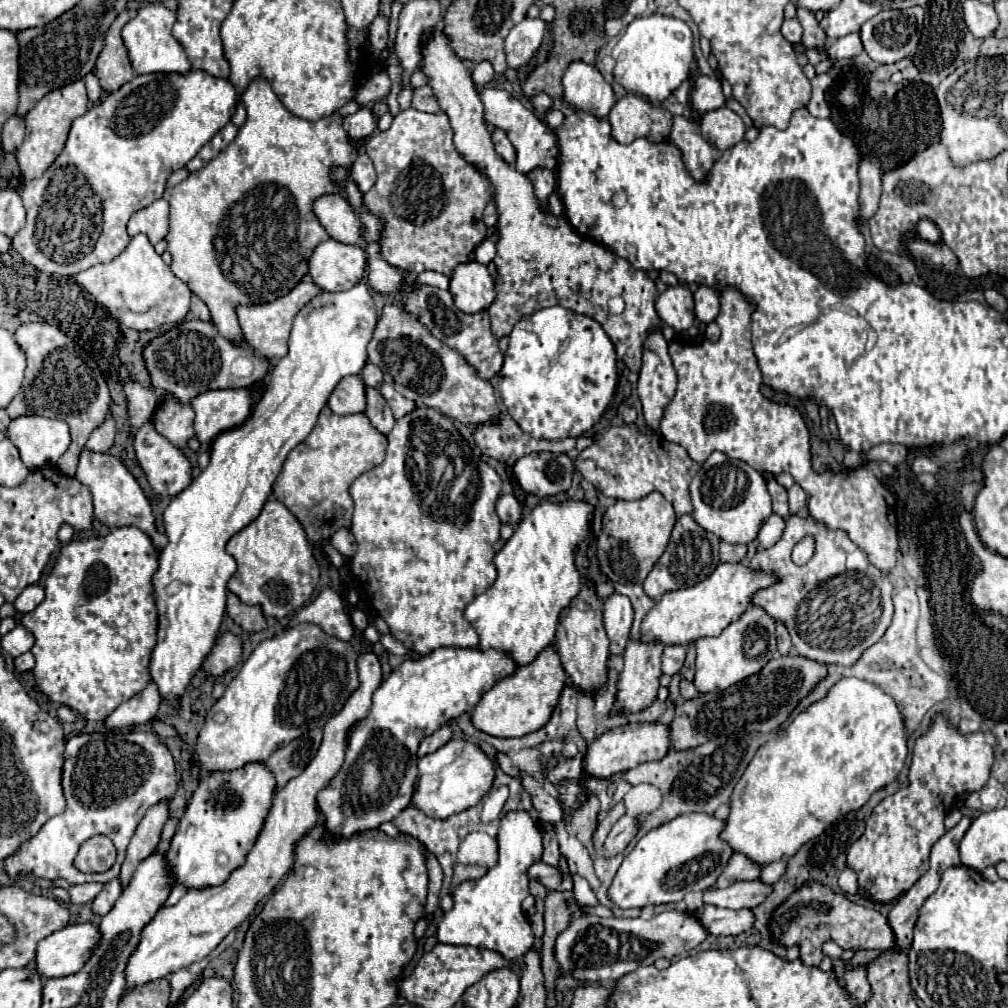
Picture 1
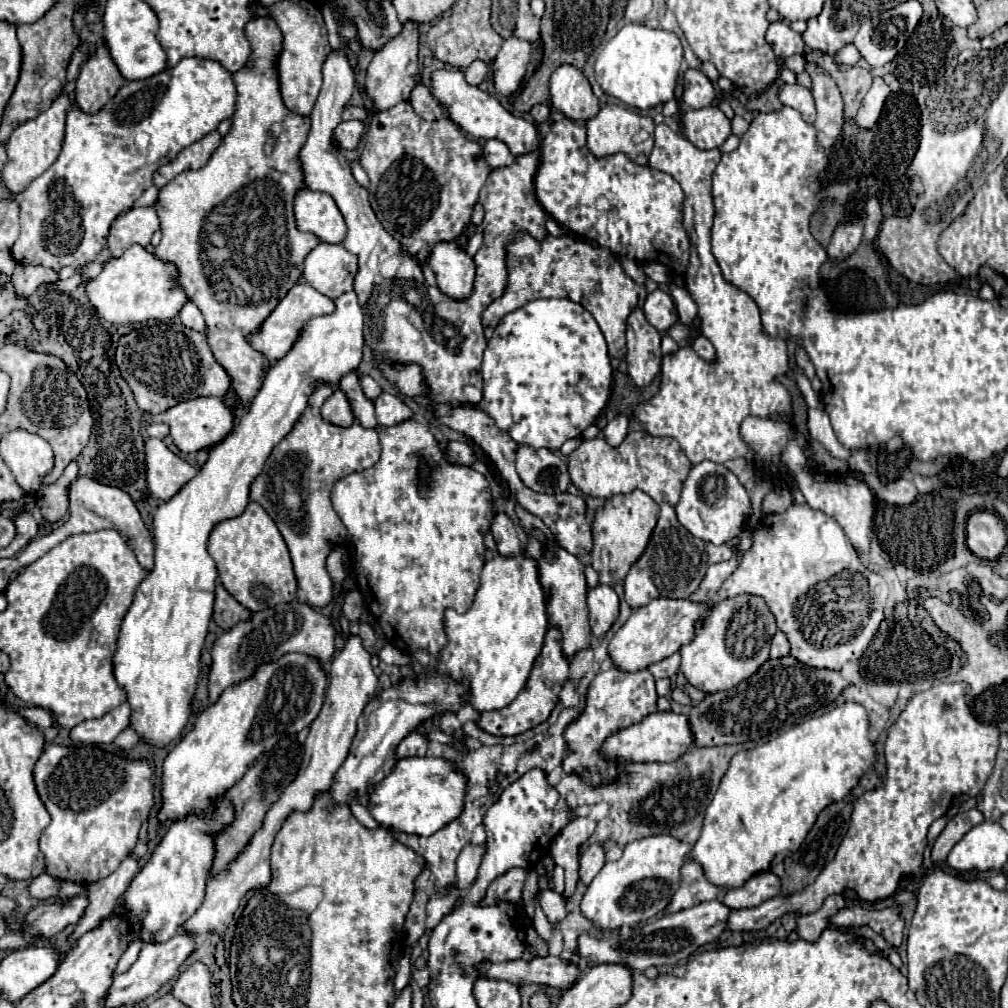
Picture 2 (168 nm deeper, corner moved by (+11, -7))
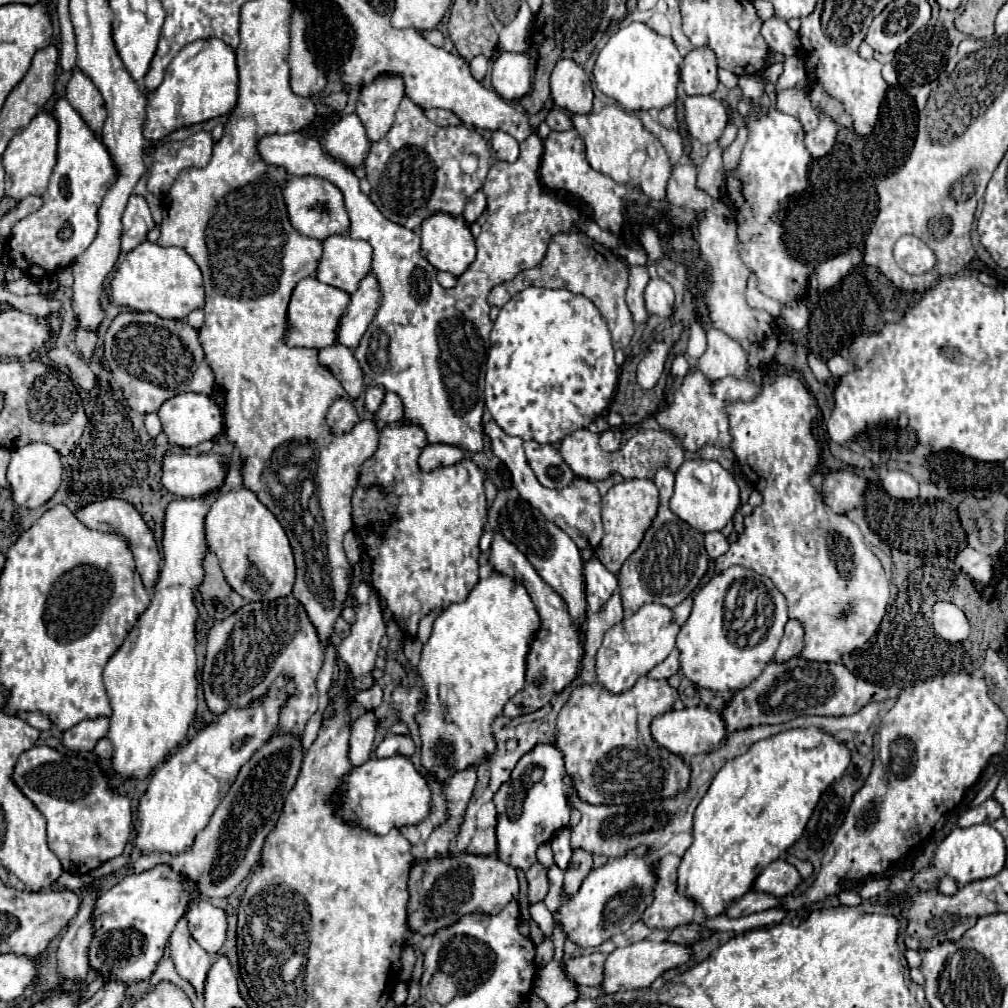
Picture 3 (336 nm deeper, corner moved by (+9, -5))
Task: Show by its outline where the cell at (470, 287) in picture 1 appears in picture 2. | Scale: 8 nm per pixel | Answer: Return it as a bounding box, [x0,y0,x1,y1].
[429,242,475,300]

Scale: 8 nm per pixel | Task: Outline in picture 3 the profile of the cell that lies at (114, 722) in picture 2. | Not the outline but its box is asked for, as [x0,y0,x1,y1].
[63,716,109,753]

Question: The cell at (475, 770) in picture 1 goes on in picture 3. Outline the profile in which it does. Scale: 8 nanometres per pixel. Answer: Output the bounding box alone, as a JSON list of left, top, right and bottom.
[341,756,431,836]

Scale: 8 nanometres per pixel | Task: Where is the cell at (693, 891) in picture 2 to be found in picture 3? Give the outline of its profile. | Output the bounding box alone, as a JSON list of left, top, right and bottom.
[643,854,697,930]

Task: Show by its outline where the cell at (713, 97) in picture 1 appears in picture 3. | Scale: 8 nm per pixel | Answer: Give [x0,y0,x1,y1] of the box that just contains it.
[681,50,717,96]

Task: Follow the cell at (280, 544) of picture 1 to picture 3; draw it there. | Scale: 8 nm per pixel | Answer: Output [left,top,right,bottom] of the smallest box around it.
[205,490,295,602]

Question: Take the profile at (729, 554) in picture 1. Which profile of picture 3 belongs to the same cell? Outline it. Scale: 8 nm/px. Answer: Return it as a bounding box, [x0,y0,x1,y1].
[705,532,729,560]

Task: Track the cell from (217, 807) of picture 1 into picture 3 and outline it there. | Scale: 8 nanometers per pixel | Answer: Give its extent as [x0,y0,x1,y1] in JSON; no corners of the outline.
[89,864,195,984]

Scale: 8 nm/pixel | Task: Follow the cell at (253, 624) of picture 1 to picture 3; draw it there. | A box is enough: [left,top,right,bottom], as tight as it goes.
[199,552,245,620]

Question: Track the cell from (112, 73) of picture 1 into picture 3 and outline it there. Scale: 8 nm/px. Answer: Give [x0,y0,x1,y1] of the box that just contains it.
[65,68,107,134]

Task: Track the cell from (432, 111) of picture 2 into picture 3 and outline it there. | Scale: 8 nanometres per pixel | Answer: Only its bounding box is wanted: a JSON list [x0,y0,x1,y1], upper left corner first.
[425,108,459,126]

